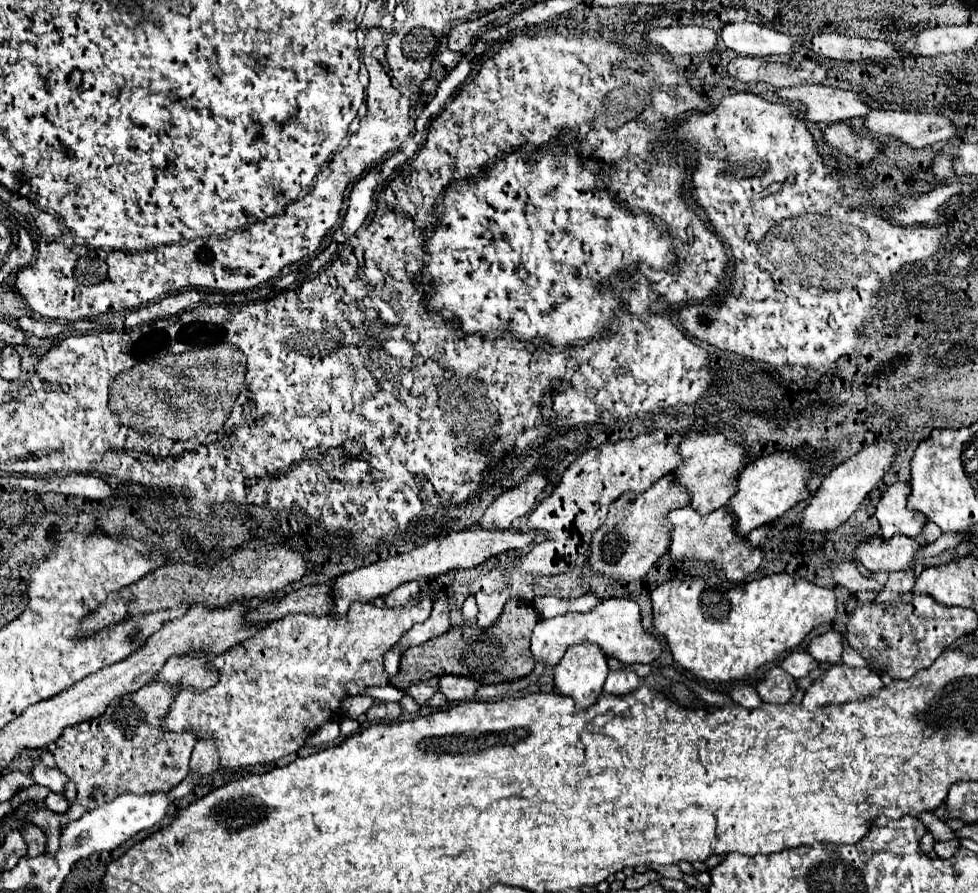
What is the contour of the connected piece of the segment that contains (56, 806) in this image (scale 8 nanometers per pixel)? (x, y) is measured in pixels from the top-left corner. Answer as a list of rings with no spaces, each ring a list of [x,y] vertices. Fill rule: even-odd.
[[[50,793],[46,797],[46,805],[50,811],[56,811],[56,813],[64,813],[68,807],[70,807],[70,801],[62,795],[62,793]]]

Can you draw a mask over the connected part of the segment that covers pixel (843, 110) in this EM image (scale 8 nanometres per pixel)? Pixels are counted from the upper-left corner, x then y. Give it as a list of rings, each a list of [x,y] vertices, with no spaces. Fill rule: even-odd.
[[[804,85],[776,91],[780,99],[790,103],[802,103],[804,119],[812,123],[840,123],[852,117],[864,117],[870,109],[854,91],[834,89],[826,85]]]

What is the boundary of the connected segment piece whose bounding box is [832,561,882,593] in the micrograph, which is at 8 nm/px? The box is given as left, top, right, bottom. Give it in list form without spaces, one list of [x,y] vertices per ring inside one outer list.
[[[838,563],[836,567],[832,567],[832,577],[838,585],[848,587],[852,593],[858,591],[880,591],[882,585],[874,579],[868,579],[864,575],[860,575],[856,563]]]

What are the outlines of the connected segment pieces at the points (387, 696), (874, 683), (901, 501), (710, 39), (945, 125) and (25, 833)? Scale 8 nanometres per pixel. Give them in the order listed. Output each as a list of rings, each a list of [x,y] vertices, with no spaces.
[[[386,685],[386,687],[370,687],[370,691],[366,691],[368,697],[372,697],[374,701],[400,701],[404,697],[404,691],[400,691],[394,685]]]
[[[836,663],[806,689],[802,705],[806,709],[812,709],[832,703],[848,703],[872,695],[882,687],[884,681],[876,671]]]
[[[894,483],[884,491],[880,503],[876,505],[876,519],[880,521],[884,539],[892,537],[894,533],[902,533],[908,537],[918,537],[922,533],[926,517],[920,511],[912,511],[906,507],[908,495],[908,483]]]
[[[674,25],[666,29],[650,31],[644,41],[654,47],[662,47],[670,57],[676,55],[698,55],[702,51],[712,51],[718,45],[718,35],[708,27]]]
[[[872,109],[866,119],[864,127],[872,135],[894,137],[908,147],[922,149],[926,145],[948,141],[952,137],[962,135],[952,121],[944,115],[936,113],[910,113],[910,111],[878,111]]]
[[[28,823],[21,831],[21,835],[28,845],[27,855],[36,857],[45,851],[47,837],[46,834],[37,826]]]

